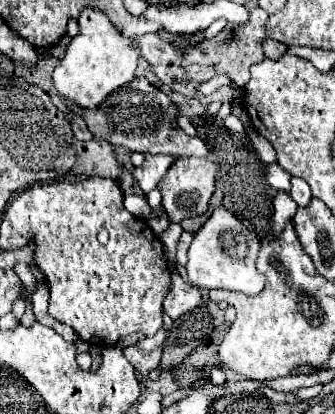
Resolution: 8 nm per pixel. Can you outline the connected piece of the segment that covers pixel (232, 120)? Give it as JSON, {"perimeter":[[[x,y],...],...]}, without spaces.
{"perimeter":[[[233,114],[227,116],[224,121],[224,127],[228,129],[233,135],[241,135],[244,133],[244,125],[238,117]]]}

